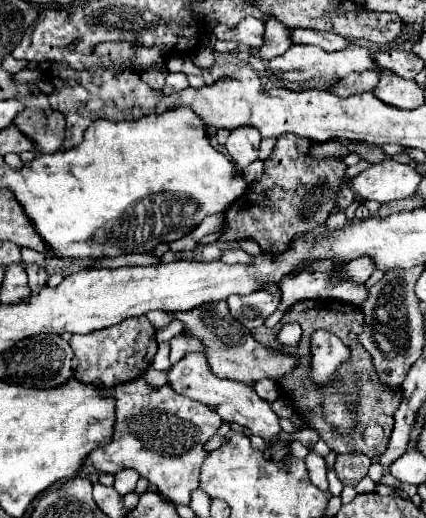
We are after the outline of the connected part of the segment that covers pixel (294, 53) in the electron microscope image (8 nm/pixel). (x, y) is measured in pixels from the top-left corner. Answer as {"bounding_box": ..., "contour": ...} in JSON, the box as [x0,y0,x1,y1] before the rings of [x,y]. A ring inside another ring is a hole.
{"bounding_box":[268,45,380,81],"contour":[[[292,45],[284,55],[274,57],[268,63],[268,67],[280,81],[308,81],[308,79],[314,79],[314,77],[342,79],[352,71],[370,71],[370,69],[380,71],[374,65],[374,59],[372,59],[372,53],[368,51],[368,47],[362,47],[362,45],[352,45],[348,49],[334,51],[334,53],[322,51],[320,47],[310,47],[310,45]]]}

